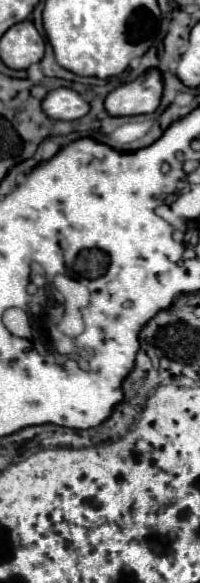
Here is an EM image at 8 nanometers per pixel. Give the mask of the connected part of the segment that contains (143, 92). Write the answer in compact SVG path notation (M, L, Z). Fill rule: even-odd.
M148 69L138 79L116 87L106 97L106 111L110 115L142 115L154 113L160 105L164 91L164 79L160 69Z

